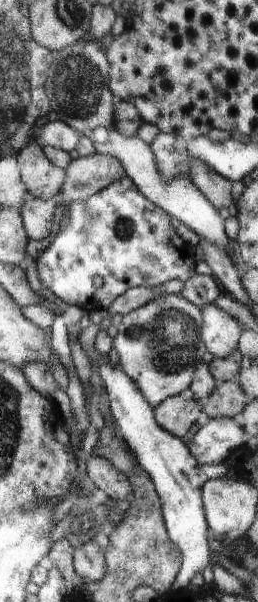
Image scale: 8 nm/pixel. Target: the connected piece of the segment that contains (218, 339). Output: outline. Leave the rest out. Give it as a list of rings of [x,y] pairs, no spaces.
[[[208,304],[202,309],[200,329],[200,337],[214,357],[230,357],[237,351],[240,325],[217,305]]]

